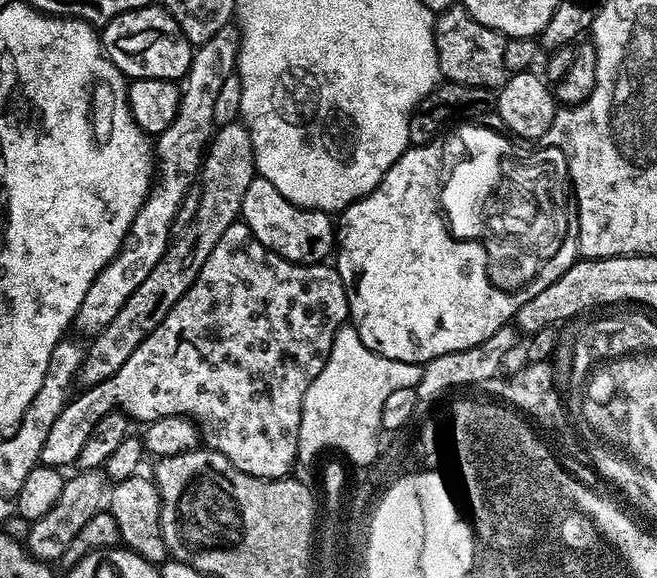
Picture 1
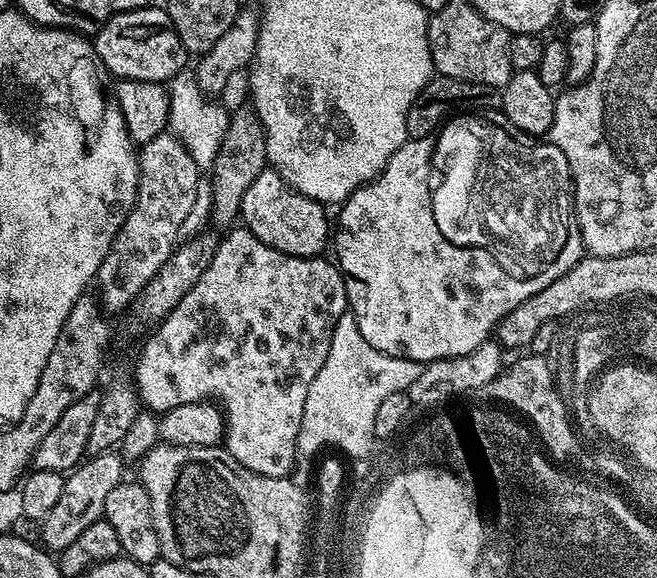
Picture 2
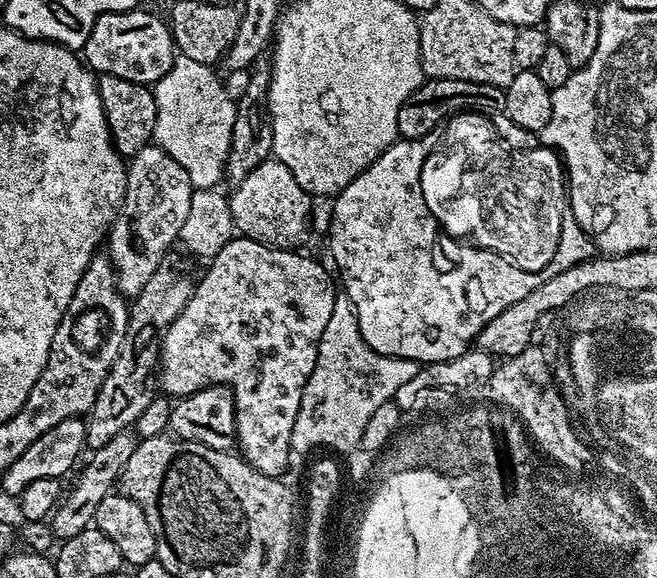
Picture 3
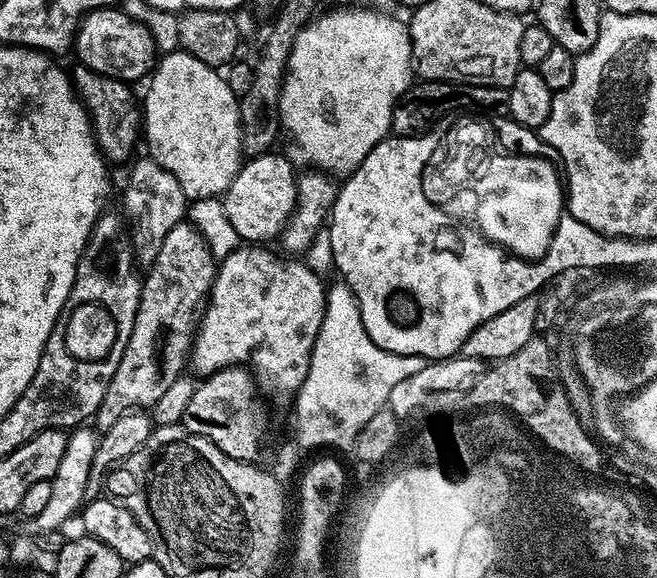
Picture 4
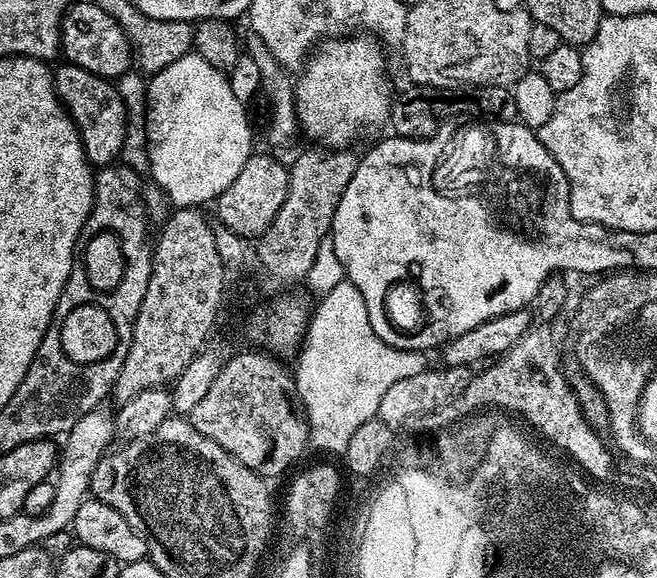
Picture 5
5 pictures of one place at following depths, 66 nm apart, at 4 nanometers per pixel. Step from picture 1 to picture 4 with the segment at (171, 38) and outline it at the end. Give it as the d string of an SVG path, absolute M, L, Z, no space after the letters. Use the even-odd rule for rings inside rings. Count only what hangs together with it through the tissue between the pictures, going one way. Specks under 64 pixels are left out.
M119 7L96 8L80 21L76 32L74 56L85 68L100 72L103 76L113 76L115 80L133 82L153 71L158 60L158 49L154 38L134 18L130 18Z

